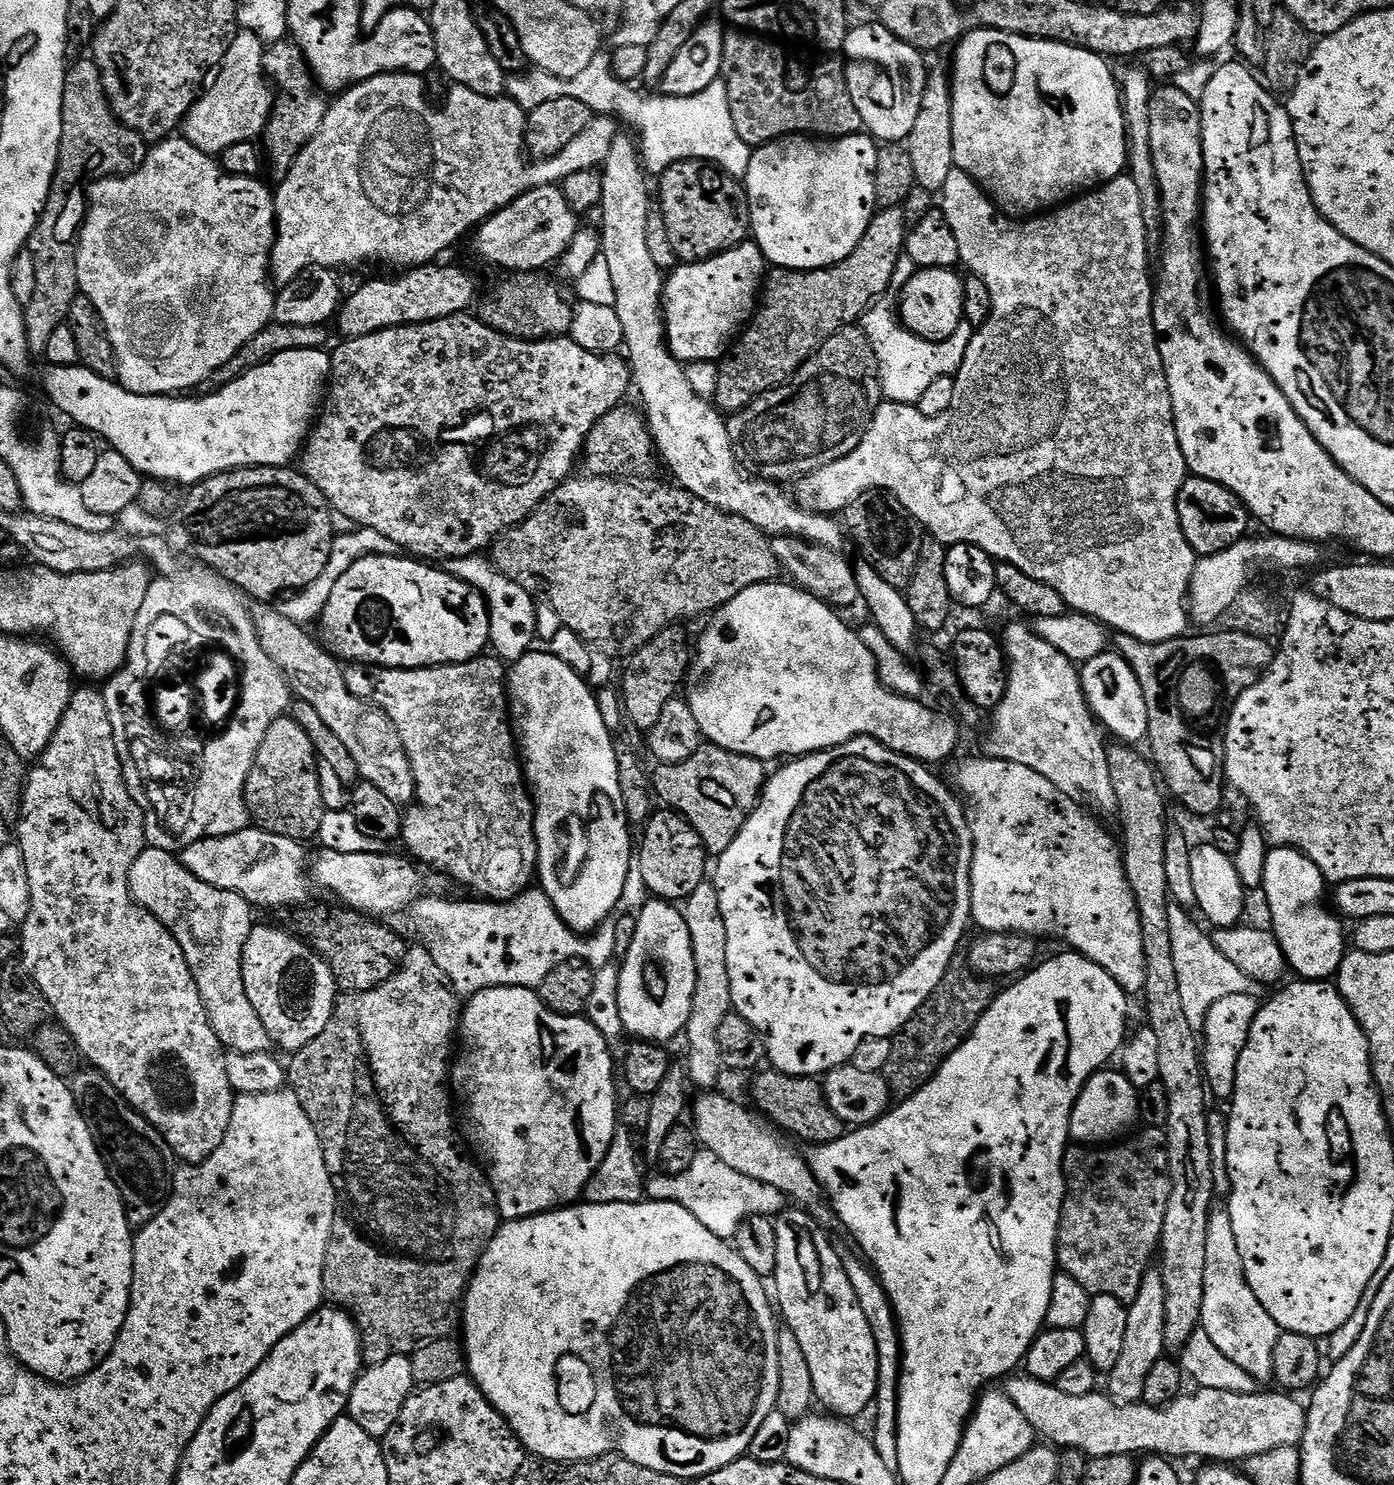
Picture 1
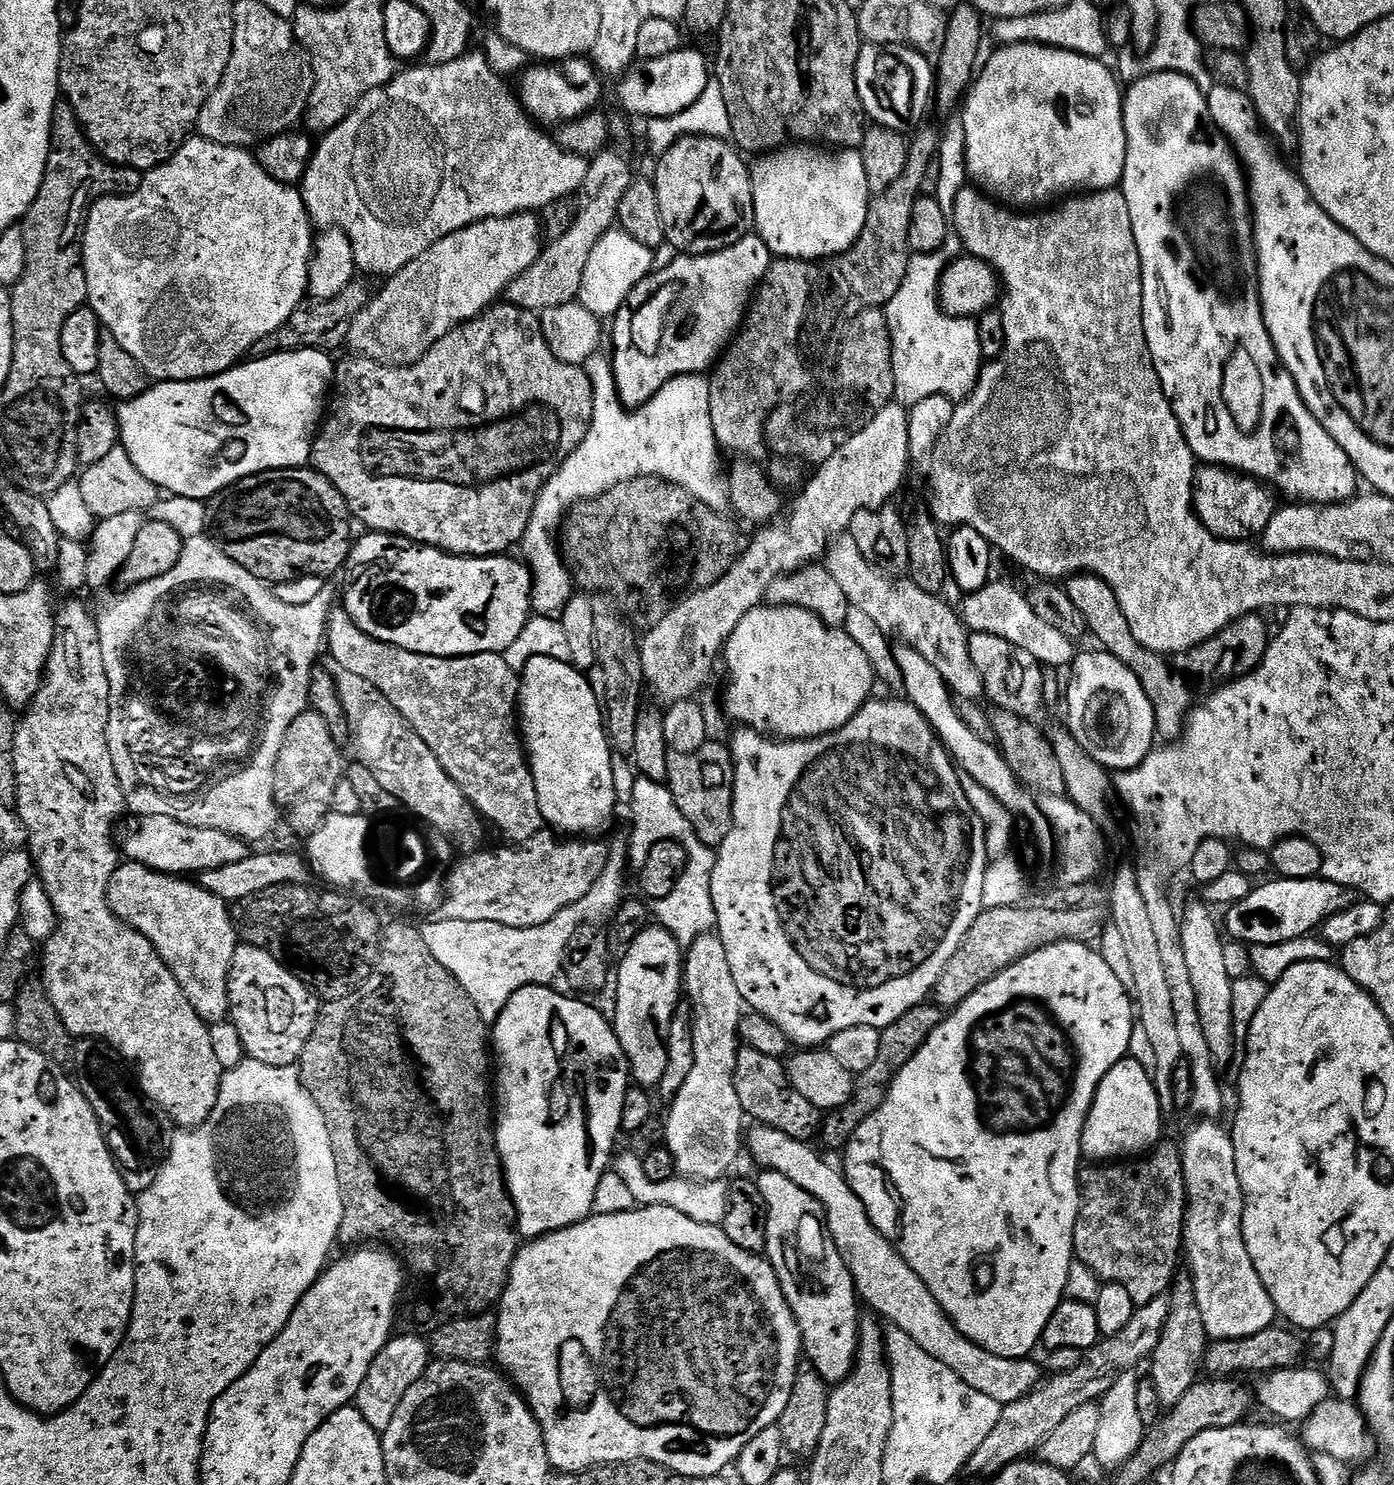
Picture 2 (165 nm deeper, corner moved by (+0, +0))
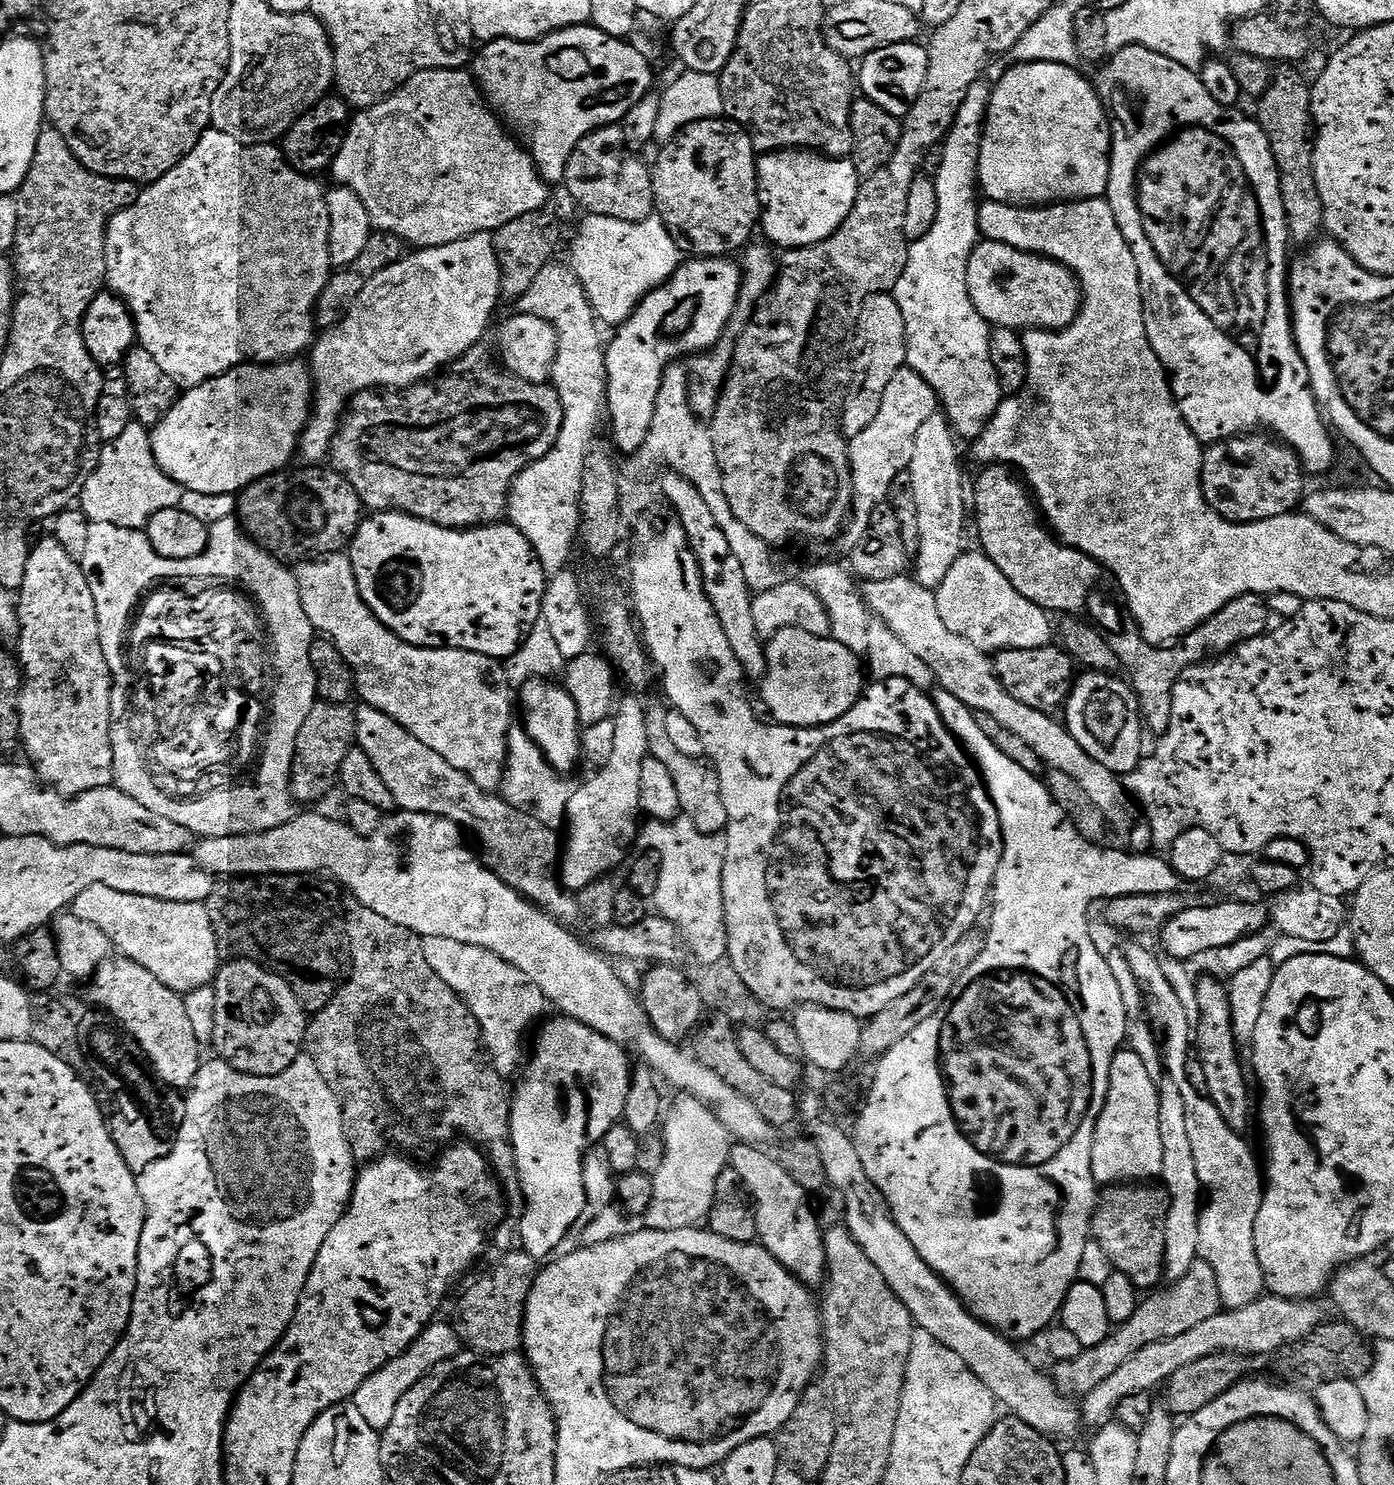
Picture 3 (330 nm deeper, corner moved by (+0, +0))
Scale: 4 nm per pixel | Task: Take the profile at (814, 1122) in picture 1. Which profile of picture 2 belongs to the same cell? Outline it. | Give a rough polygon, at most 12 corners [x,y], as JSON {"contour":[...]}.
{"contour":[[741,1047],[734,1090],[745,1117],[811,1141],[822,1114],[775,1056]]}

